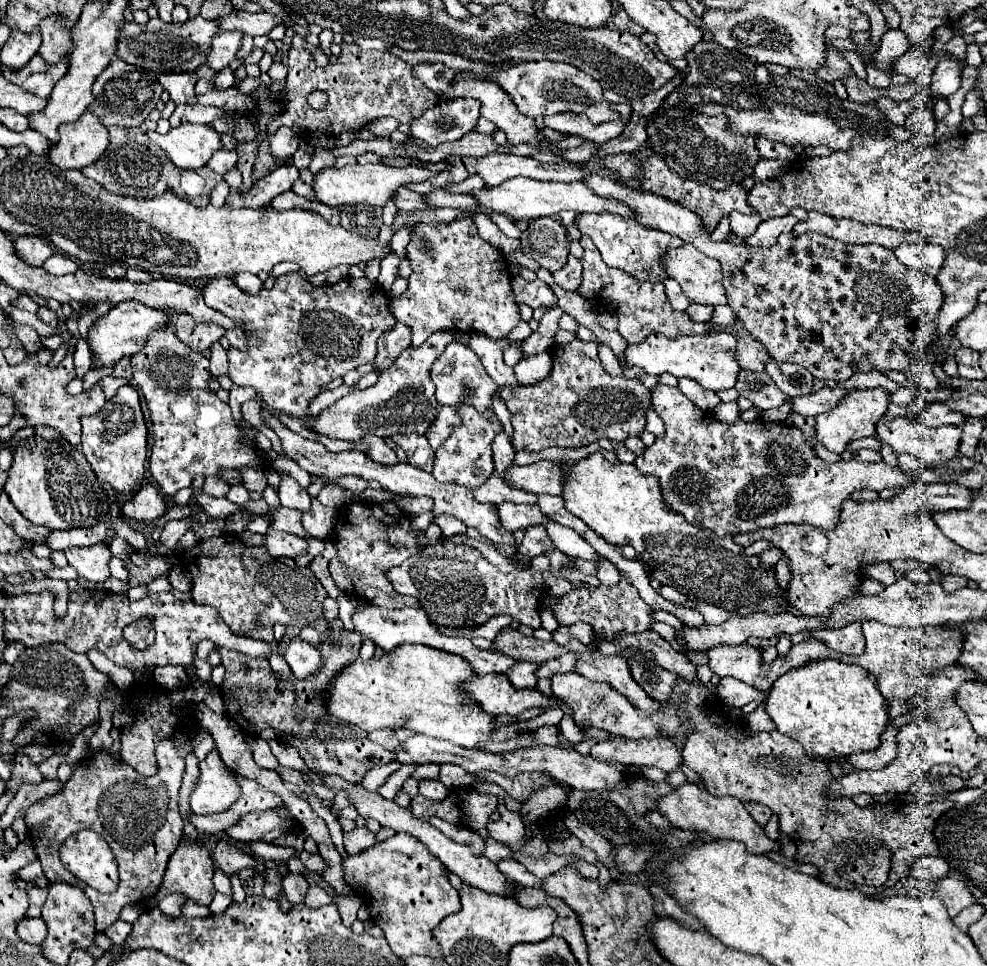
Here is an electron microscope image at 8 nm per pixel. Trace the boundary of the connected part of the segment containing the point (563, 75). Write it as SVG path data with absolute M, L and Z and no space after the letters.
M539 60L539 62L519 62L513 68L501 70L493 76L477 76L469 74L471 78L489 78L497 82L505 92L511 94L515 106L519 112L523 112L529 118L535 116L551 116L561 112L585 112L591 124L603 124L611 120L619 120L619 112L611 108L611 104L603 96L601 84L585 74L583 70L563 64L563 62L551 62L551 60Z

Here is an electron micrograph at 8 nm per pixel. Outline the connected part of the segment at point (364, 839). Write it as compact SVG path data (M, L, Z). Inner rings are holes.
M365 826L363 828L355 828L355 830L345 834L345 850L347 850L347 854L359 854L365 848L373 846L375 842L377 842L375 834L369 832Z

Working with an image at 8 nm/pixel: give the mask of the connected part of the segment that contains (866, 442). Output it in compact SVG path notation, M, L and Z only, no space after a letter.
M871 436L851 442L846 449L852 452L862 448L879 451L880 445L880 442L875 437Z

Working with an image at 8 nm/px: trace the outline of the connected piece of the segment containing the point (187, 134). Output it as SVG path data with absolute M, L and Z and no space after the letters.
M179 124L179 128L171 128L167 134L151 130L147 136L177 168L201 168L209 162L211 154L221 148L219 134L203 124Z

